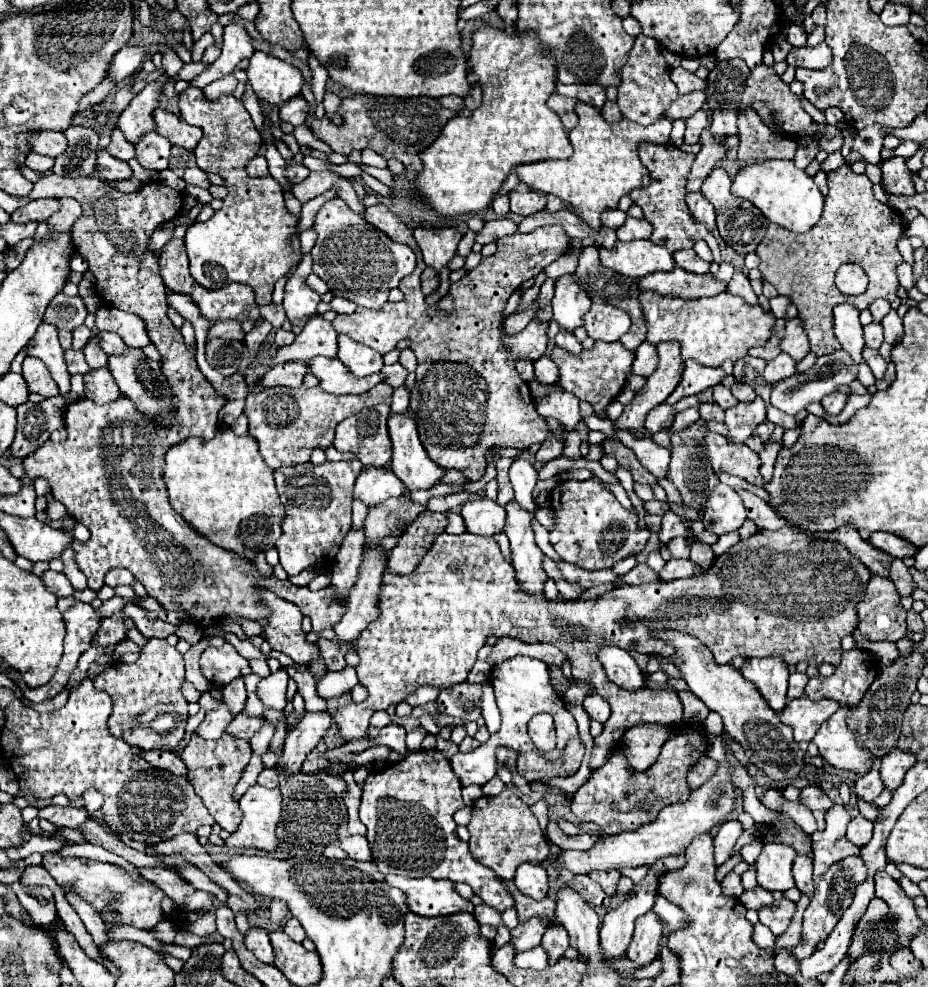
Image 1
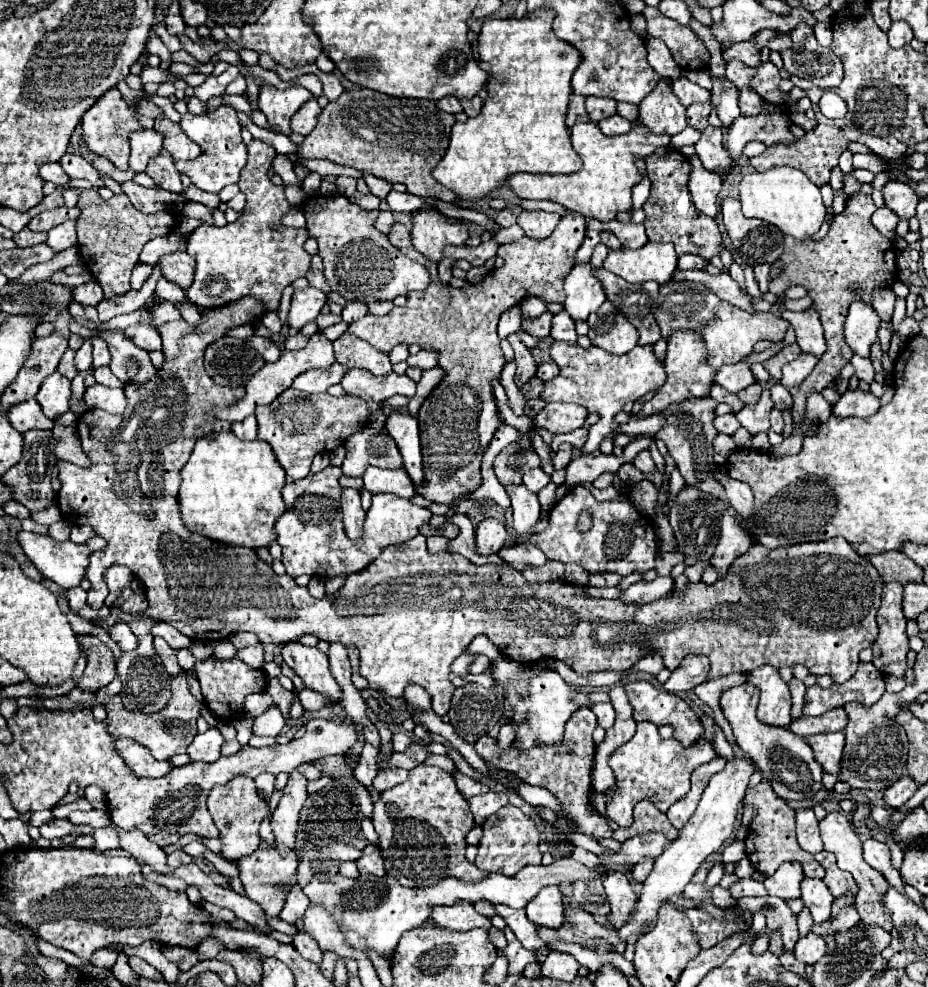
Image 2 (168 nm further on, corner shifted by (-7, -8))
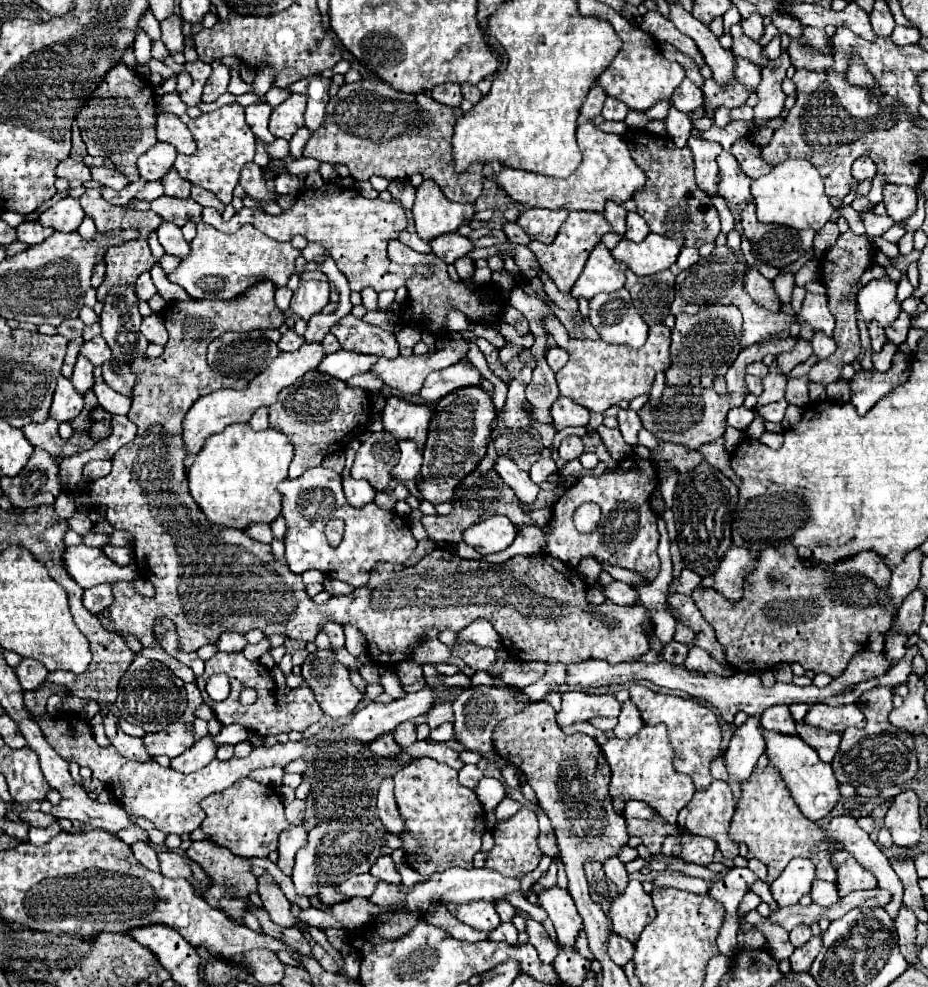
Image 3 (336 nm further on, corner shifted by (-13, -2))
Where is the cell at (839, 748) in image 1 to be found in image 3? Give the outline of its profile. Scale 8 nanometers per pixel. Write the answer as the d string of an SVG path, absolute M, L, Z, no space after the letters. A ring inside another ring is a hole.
M804 722L796 724L796 734L808 744L812 746L822 762L830 762L834 758L834 754L838 752L842 734L840 732L830 732L830 730L818 730L814 726L806 726Z

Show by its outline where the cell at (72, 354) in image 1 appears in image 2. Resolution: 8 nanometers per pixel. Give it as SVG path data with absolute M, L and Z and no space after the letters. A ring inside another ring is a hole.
M66 350L64 352L64 356L62 356L62 360L60 360L60 364L58 364L58 372L62 374L62 376L66 376L68 380L72 380L78 372L76 372L76 364L74 364L74 350Z

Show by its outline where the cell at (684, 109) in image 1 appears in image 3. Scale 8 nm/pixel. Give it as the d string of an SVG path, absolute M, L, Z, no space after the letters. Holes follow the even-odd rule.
M710 78L704 84L704 98L714 108L718 108L718 106L726 106L726 108L742 106L742 104L746 104L750 94L752 94L752 90L740 82L734 82L734 86L718 86L718 82L714 82Z

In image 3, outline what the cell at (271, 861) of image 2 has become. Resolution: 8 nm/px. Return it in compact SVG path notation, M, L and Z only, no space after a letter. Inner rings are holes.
M264 874L258 878L258 894L262 898L264 910L270 914L270 920L278 926L292 928L296 924L292 912L290 912L290 902L282 894L280 886L274 884L274 878L270 874Z

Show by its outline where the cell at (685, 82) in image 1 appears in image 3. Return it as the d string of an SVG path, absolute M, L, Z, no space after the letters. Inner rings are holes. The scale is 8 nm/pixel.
M688 78L682 80L682 84L674 90L674 94L672 94L670 100L672 100L672 106L674 106L674 108L684 110L686 114L688 114L688 112L694 112L696 108L700 108L700 106L704 104L704 100L702 100L702 90L700 90L694 82L690 82Z

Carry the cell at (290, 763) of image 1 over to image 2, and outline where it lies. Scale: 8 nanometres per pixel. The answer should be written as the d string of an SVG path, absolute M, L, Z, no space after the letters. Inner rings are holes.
M296 768L288 776L288 784L284 786L284 794L272 814L272 830L276 836L276 842L282 852L294 848L294 838L296 838L296 826L298 826L298 816L304 806L304 800L308 796L306 792L308 780L304 774Z

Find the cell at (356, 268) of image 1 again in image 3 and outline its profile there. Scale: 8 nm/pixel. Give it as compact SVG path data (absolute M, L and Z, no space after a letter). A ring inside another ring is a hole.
M330 182L322 188L304 190L296 198L296 202L278 216L264 214L262 210L254 208L242 208L230 220L224 220L218 210L204 208L202 220L224 234L232 234L240 226L252 224L254 228L278 242L290 242L294 236L304 236L308 242L316 242L330 252L338 270L346 276L352 292L360 292L366 286L372 286L376 292L398 290L414 272L426 274L426 268L396 264L388 258L388 242L396 240L398 234L406 228L406 212L400 204L396 204L394 200L384 202L380 198L368 200L354 188L342 188Z

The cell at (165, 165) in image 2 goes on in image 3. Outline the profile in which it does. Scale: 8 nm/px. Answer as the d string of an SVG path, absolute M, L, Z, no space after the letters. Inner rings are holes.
M170 170L164 178L162 178L162 184L164 184L164 192L166 196L172 196L172 198L190 198L190 182L182 180L178 176L176 170Z

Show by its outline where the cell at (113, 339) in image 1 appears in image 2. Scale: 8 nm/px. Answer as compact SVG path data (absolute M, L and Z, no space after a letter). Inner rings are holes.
M94 336L92 338L92 346L94 346L94 362L92 362L94 368L108 366L110 360L112 360L112 356L110 356L110 348L108 348L106 340L102 340L100 336Z

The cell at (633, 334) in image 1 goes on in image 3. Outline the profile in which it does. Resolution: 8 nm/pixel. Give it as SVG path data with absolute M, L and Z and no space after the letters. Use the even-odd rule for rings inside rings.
M666 270L646 278L626 272L626 290L632 296L632 302L648 326L660 324L670 314L670 304L674 300L674 280L676 276Z

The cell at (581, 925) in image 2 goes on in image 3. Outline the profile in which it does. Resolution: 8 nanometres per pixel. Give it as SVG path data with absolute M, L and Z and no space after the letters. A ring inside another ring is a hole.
M610 934L608 938L608 956L612 958L614 964L618 964L620 968L624 968L634 954L634 944L626 942L626 938L620 938L618 934Z

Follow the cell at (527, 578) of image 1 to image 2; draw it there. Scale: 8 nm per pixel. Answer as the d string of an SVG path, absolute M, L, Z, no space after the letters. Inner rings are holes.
M524 484L506 488L512 500L512 528L520 538L520 544L528 544L532 536L532 528L540 520L540 502L538 496L528 492Z

